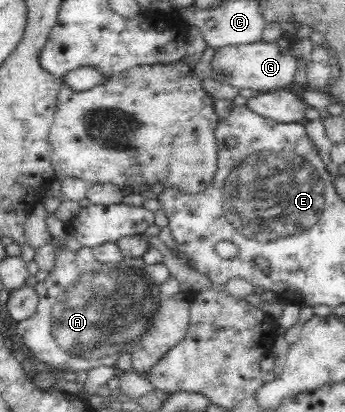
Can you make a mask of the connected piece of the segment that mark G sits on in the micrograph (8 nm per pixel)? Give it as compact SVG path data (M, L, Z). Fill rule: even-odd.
M279 41L223 45L215 47L214 55L210 60L210 79L224 83L236 89L253 89L259 92L282 90L289 83L296 71L296 60L288 49Z

